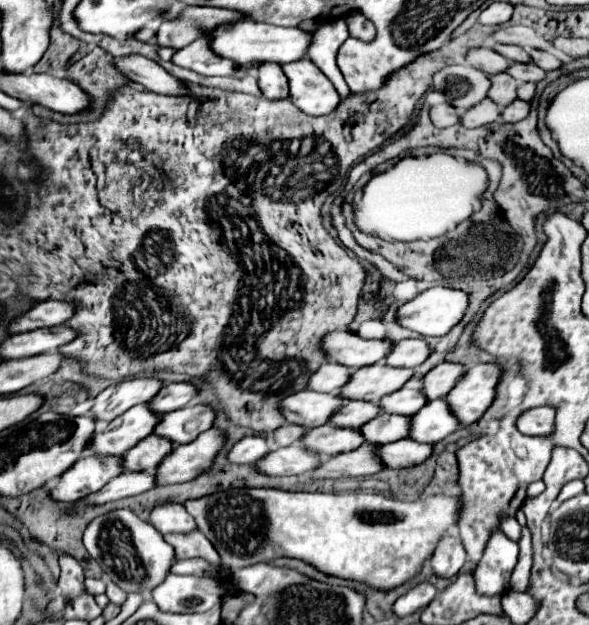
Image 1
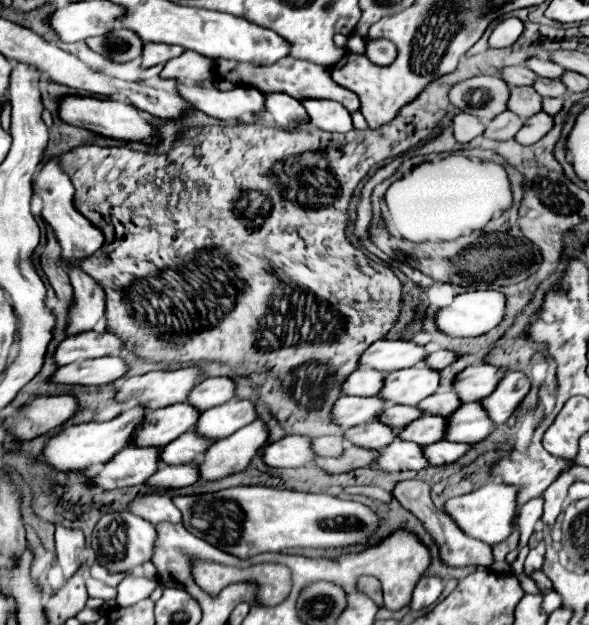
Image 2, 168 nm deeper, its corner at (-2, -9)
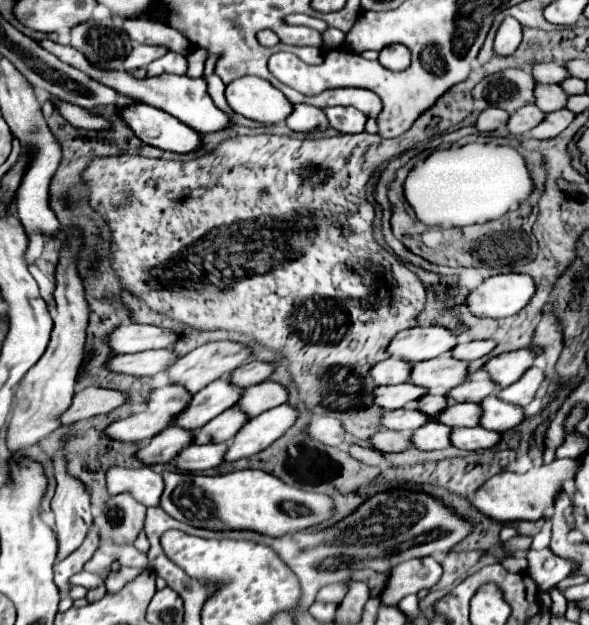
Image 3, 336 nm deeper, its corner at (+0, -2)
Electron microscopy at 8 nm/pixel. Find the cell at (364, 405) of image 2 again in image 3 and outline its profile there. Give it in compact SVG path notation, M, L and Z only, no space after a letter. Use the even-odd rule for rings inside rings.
M401 383L401 385L389 385L389 387L379 387L375 391L375 403L383 409L401 409L417 403L427 389L421 389L419 385L413 383Z

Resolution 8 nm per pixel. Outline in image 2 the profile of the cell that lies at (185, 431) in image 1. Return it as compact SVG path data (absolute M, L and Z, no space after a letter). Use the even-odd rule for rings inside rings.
M249 400L227 402L205 410L203 416L199 416L199 424L191 432L207 436L207 440L215 442L219 438L231 436L235 430L251 424L255 418L255 406Z

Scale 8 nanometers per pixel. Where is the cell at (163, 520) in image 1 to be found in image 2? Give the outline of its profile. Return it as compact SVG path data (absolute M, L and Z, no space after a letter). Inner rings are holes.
M159 494L139 496L129 504L129 510L151 524L161 524L161 522L179 524L181 522L181 512L175 508L169 496L159 496Z

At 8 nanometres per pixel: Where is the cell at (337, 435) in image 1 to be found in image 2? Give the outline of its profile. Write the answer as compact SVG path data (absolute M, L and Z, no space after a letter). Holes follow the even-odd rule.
M377 420L353 426L343 434L343 440L367 450L381 450L387 444L391 444L393 438L395 438L395 430Z

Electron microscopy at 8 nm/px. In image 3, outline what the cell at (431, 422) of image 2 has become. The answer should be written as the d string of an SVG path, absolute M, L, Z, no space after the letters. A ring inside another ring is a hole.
M453 403L441 415L441 423L451 427L475 427L481 423L479 403Z

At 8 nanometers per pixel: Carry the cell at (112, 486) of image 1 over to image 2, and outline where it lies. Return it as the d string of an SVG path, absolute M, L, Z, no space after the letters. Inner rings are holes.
M181 464L181 466L159 466L159 472L155 472L155 476L151 476L151 480L147 480L145 484L149 488L163 488L163 490L171 490L171 488L183 488L183 486L191 486L199 480L199 472L197 472L197 464Z

